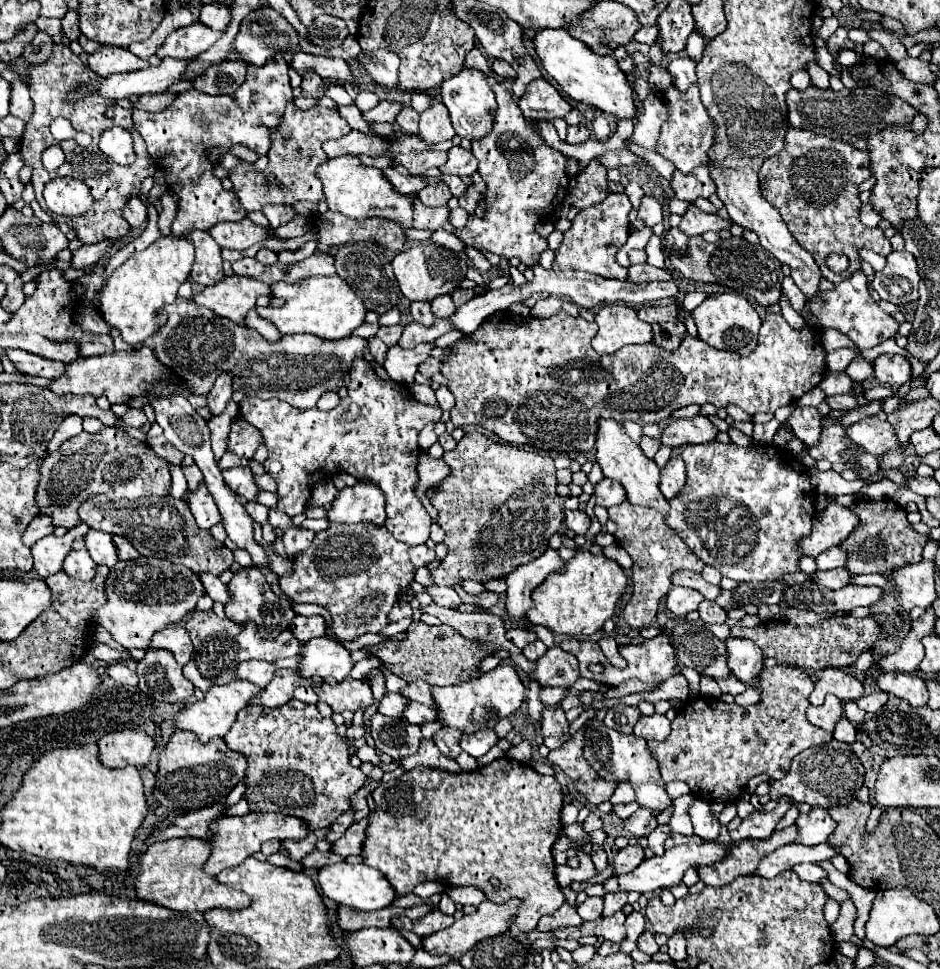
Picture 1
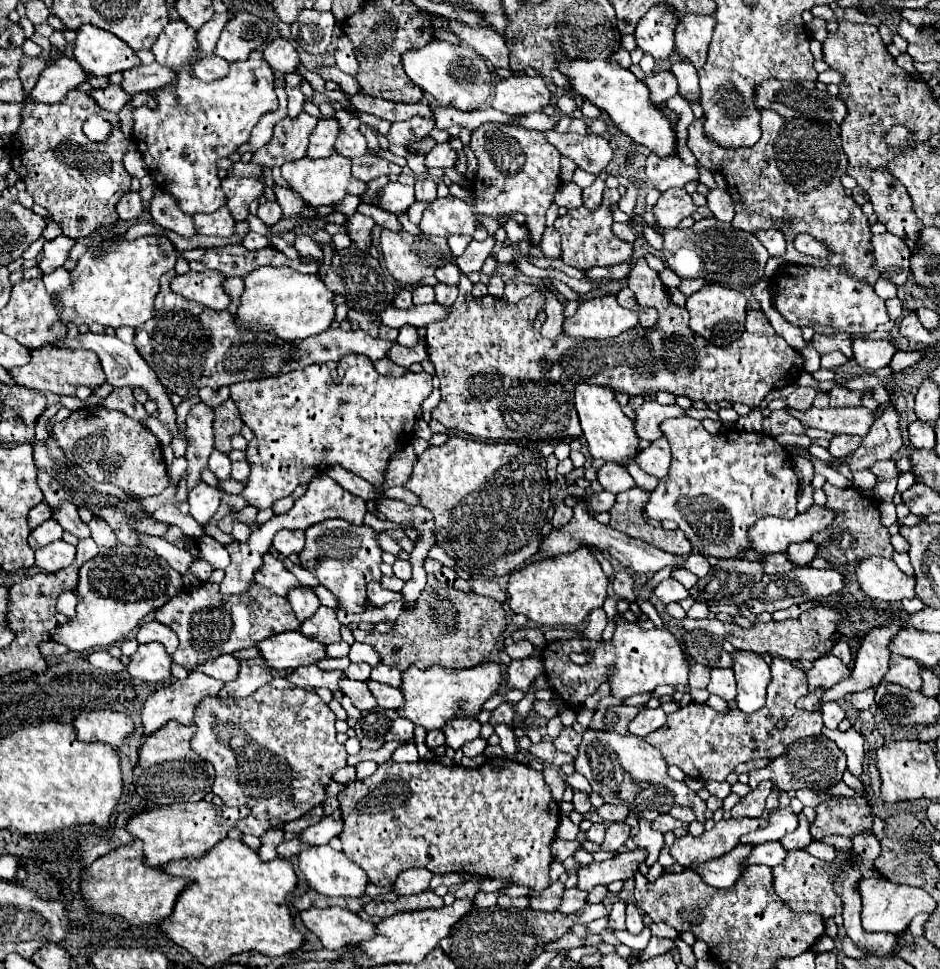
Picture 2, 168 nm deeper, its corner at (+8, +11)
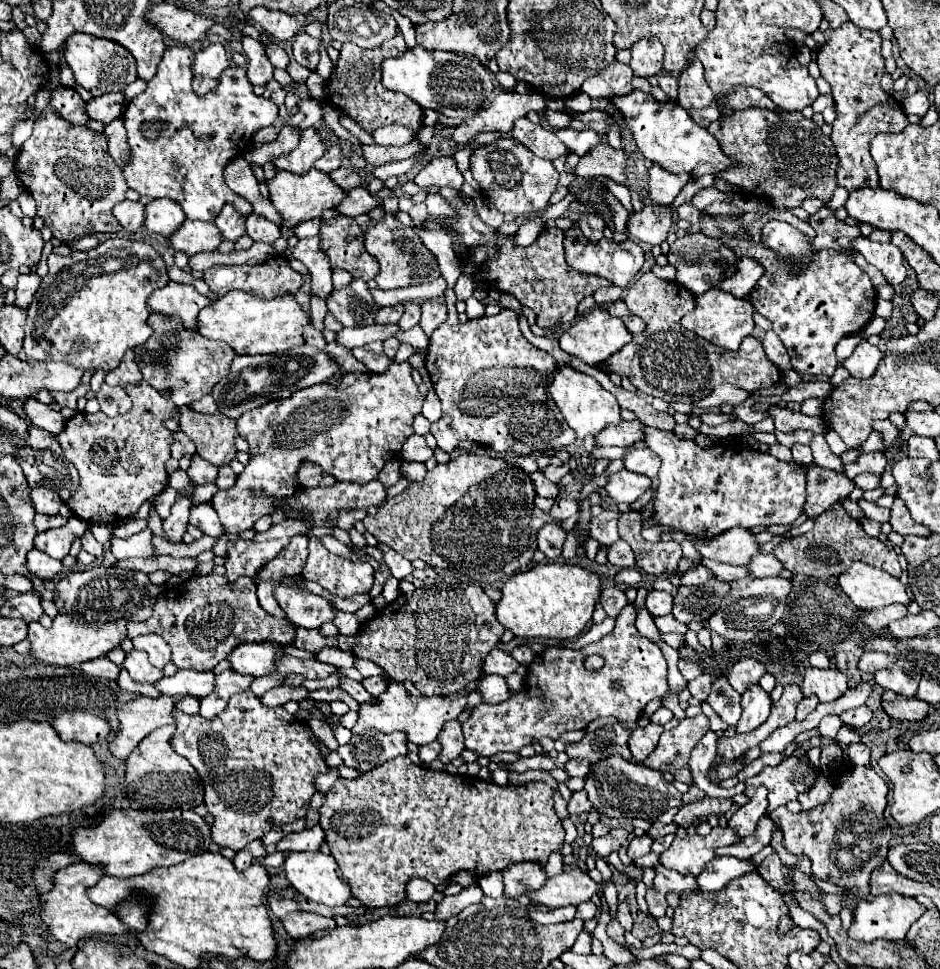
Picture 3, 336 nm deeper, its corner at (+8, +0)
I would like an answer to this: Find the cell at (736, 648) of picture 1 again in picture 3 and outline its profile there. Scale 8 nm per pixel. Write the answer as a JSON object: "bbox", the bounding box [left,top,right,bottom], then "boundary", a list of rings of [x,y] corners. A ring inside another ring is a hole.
{"bbox":[735,686,771,734],"boundary":[[[753,686],[749,692],[743,694],[741,706],[743,714],[735,726],[735,732],[737,734],[753,732],[763,720],[767,720],[771,710],[771,696],[761,686]]]}

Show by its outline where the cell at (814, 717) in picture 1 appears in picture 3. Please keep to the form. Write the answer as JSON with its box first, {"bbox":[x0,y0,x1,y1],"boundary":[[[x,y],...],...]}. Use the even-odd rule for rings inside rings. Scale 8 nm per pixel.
{"bbox":[797,696,819,720],"boundary":[[[805,696],[805,698],[799,702],[799,706],[797,706],[797,720],[805,720],[807,714],[811,714],[811,712],[815,710],[817,702],[819,702],[817,696]]]}

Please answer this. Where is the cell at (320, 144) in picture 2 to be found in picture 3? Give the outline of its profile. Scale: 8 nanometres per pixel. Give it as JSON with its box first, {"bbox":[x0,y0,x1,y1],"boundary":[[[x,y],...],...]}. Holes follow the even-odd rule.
{"bbox":[271,128,325,174],"boundary":[[[307,128],[301,132],[301,140],[299,140],[295,150],[291,150],[289,154],[275,156],[271,162],[275,164],[277,170],[287,170],[293,174],[305,174],[313,166],[313,162],[317,158],[321,158],[323,154],[325,154],[325,146],[323,146],[317,130]]]}

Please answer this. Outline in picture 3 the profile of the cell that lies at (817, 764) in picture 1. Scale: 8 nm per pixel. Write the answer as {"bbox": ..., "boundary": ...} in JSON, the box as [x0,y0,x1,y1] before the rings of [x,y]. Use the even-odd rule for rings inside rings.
{"bbox":[745,756,817,814],"boundary":[[[807,756],[803,758],[787,758],[779,766],[765,766],[761,774],[745,780],[745,796],[751,798],[759,786],[765,786],[769,790],[769,808],[767,814],[771,814],[775,808],[791,802],[797,798],[797,794],[809,790],[815,782],[817,770],[809,764]]]}

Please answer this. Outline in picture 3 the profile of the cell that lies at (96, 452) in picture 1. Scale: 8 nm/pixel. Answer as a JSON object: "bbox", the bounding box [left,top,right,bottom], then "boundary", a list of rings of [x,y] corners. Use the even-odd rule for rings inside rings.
{"bbox":[55,380,177,524],"boundary":[[[145,380],[139,386],[125,386],[124,388],[133,403],[131,410],[125,416],[109,418],[109,416],[103,416],[103,412],[95,412],[95,414],[77,412],[65,422],[65,428],[59,434],[55,434],[55,440],[59,442],[65,458],[73,462],[79,472],[77,490],[73,492],[73,496],[69,496],[67,506],[77,518],[81,518],[87,524],[115,524],[135,514],[145,500],[157,496],[169,484],[165,462],[171,458],[173,432],[165,428],[165,420],[177,414],[177,406],[171,400],[165,400]]]}

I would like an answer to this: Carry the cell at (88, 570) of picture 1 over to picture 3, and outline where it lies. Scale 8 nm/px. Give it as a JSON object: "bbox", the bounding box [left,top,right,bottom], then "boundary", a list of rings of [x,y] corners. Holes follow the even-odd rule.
{"bbox":[27,548,63,580],"boundary":[[[33,548],[27,554],[27,570],[41,580],[53,580],[61,572],[61,568],[63,568],[61,560],[53,560],[43,552],[39,552],[37,548]]]}

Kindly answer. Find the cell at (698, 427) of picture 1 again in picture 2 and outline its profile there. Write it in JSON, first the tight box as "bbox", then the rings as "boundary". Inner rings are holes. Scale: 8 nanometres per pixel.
{"bbox":[637,401,685,441],"boundary":[[[647,401],[637,413],[637,435],[647,441],[655,441],[661,435],[661,423],[669,417],[681,417],[685,415],[685,409],[679,405],[659,405],[657,401]]]}

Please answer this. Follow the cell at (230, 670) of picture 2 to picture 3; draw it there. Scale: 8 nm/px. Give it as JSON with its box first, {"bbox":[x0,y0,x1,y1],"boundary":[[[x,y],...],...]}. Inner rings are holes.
{"bbox":[155,670,215,698],"boundary":[[[177,670],[173,676],[163,676],[155,682],[155,688],[167,696],[193,696],[205,698],[213,690],[215,676],[211,672],[195,672],[195,670]]]}

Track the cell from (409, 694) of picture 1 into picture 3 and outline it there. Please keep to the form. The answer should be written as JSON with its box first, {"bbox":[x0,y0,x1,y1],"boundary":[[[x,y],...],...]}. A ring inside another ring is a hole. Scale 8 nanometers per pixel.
{"bbox":[361,676,387,696],"boundary":[[[371,676],[371,678],[363,678],[361,680],[363,688],[371,694],[371,696],[379,696],[381,692],[385,692],[387,688],[387,682],[381,678],[381,676]]]}

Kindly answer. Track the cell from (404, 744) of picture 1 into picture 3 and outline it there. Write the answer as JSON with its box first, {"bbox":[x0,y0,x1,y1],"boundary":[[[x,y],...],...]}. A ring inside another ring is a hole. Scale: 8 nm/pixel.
{"bbox":[337,730,407,772],"boundary":[[[363,730],[361,734],[353,734],[345,746],[337,746],[337,754],[343,764],[355,768],[359,772],[373,770],[393,756],[401,756],[407,752],[407,740],[403,732],[383,734],[373,730]]]}

